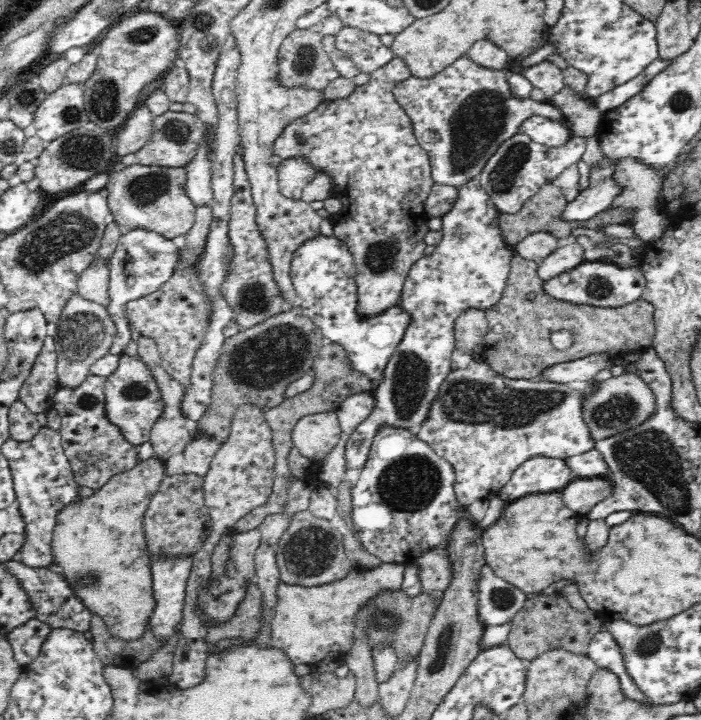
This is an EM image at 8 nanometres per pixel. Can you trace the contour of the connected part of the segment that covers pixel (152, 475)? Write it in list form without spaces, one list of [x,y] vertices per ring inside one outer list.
[[[154,457],[138,462],[133,470],[110,479],[94,494],[84,498],[80,503],[70,506],[60,514],[54,530],[52,553],[56,564],[53,566],[65,576],[74,593],[86,603],[91,613],[104,619],[108,631],[122,639],[139,637],[148,624],[154,606],[152,596],[152,572],[142,530],[142,519],[148,510],[151,498],[158,492],[165,475],[166,464]]]

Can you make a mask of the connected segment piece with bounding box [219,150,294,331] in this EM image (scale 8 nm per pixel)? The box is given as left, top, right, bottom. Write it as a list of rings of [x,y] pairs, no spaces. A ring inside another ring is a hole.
[[[241,150],[236,152],[234,160],[234,196],[232,196],[230,220],[228,223],[228,240],[231,246],[230,256],[227,258],[226,273],[223,276],[219,294],[233,310],[233,316],[238,330],[246,330],[264,322],[267,318],[276,316],[290,309],[294,304],[286,301],[282,289],[274,279],[273,267],[270,264],[268,243],[266,237],[258,229],[258,213],[251,184],[246,172],[245,162],[242,160]]]

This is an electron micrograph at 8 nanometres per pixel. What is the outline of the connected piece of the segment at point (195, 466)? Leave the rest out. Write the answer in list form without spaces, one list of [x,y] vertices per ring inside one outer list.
[[[196,437],[191,440],[183,452],[185,457],[183,474],[202,478],[206,476],[211,462],[221,446],[221,443],[210,439],[210,437]]]

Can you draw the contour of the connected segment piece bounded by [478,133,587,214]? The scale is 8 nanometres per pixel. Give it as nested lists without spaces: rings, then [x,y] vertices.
[[[515,134],[512,138],[505,140],[489,158],[478,179],[498,211],[514,214],[540,190],[543,184],[554,182],[565,168],[581,160],[585,151],[586,139],[581,136],[572,136],[564,146],[558,149],[548,149],[531,140],[526,134]]]

